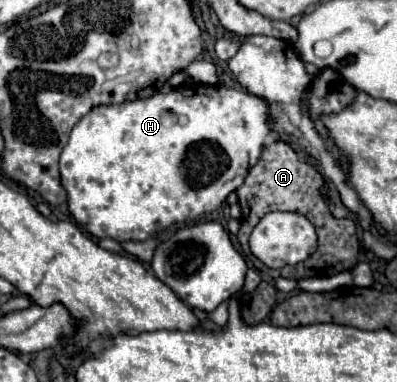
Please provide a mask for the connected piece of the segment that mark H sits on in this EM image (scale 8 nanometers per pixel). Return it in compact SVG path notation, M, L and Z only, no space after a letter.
M197 83L183 85L171 93L155 93L149 99L99 105L73 127L59 159L69 211L97 239L111 237L119 243L129 239L143 241L171 223L199 219L215 211L231 191L243 185L247 171L259 161L265 137L271 131L269 115L269 103L263 97L223 85Z

